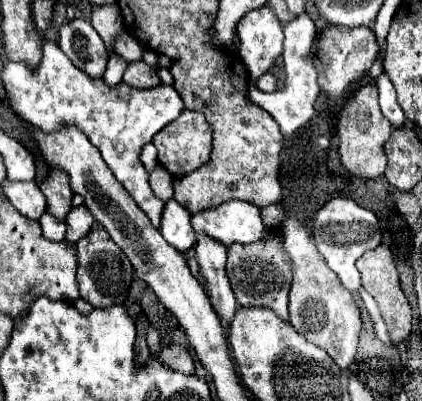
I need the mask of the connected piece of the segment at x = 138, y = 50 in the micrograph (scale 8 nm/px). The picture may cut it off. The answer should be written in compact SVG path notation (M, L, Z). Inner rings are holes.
M122 32L118 40L114 42L114 52L122 56L126 62L136 62L142 60L142 46L138 40L134 40L128 32Z

